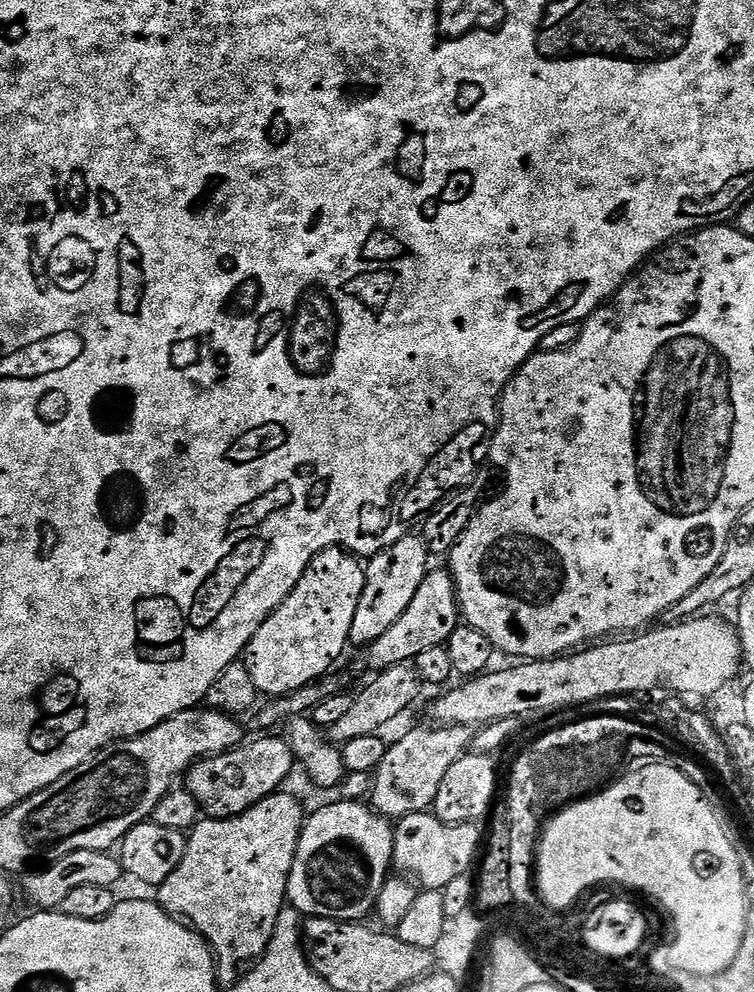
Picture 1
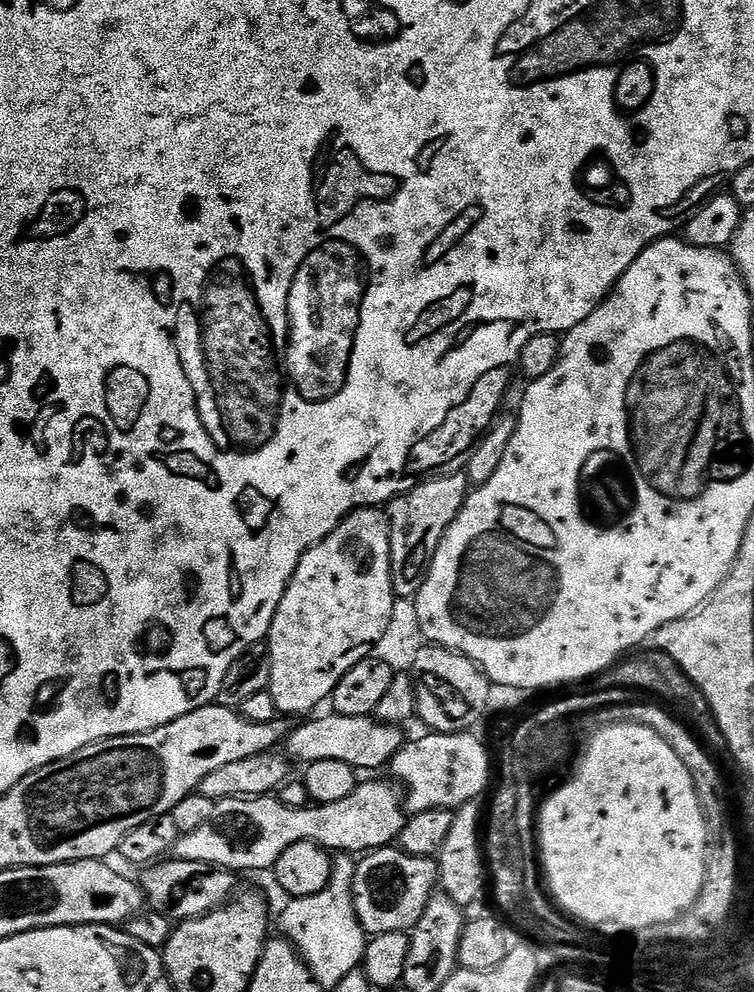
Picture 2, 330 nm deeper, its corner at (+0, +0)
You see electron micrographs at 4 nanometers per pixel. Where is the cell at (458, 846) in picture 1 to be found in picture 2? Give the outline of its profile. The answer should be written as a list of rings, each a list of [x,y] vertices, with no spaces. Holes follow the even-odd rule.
[[[398,846],[377,848],[357,863],[352,897],[354,910],[369,937],[395,932],[411,933],[422,910],[432,900],[438,888],[440,865],[430,856],[411,856]]]

